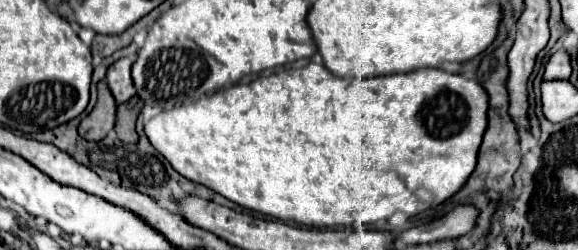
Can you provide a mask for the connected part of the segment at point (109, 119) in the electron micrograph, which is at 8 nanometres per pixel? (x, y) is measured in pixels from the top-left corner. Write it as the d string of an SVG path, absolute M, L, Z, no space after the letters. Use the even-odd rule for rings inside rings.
M105 81L97 83L99 99L95 109L81 121L79 125L79 135L85 137L87 141L101 141L107 137L107 133L115 127L115 113L117 113L117 103L107 87Z

